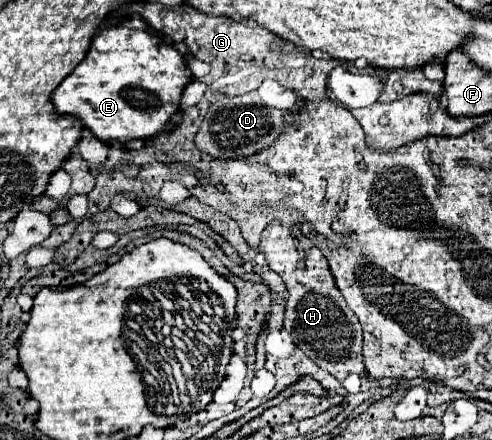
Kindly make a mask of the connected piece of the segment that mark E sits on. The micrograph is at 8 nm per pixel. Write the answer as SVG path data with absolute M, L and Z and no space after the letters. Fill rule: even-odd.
M107 27L101 29L87 51L87 57L73 69L71 75L63 79L63 83L53 91L51 99L59 113L67 113L79 117L101 141L121 141L127 143L131 139L149 139L165 129L169 119L179 111L179 99L183 89L193 81L193 75L187 67L185 57L165 45L161 39L147 31L135 31L127 27Z

